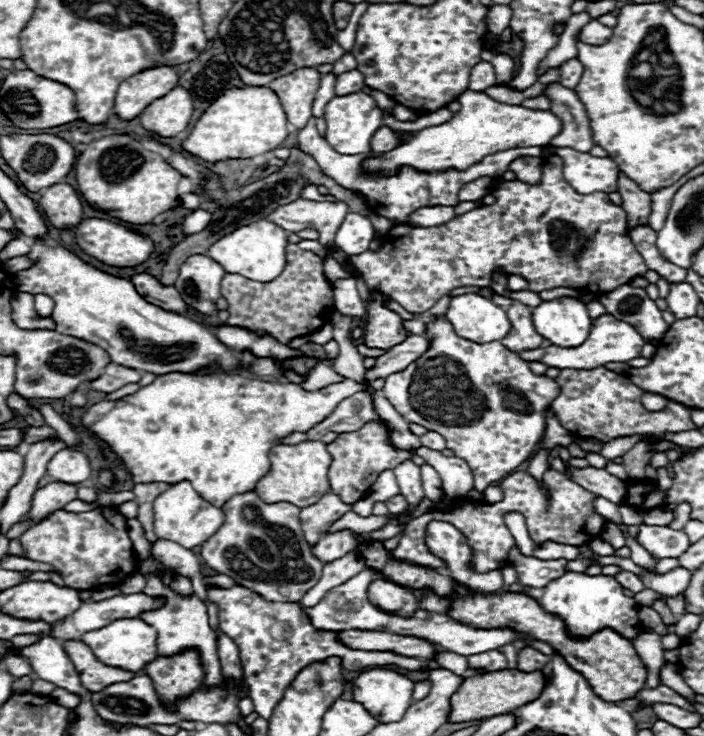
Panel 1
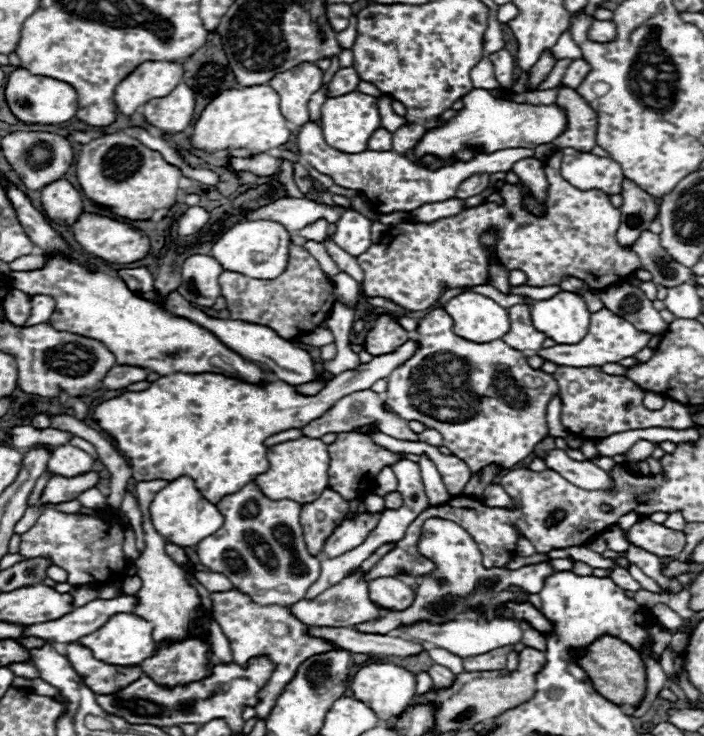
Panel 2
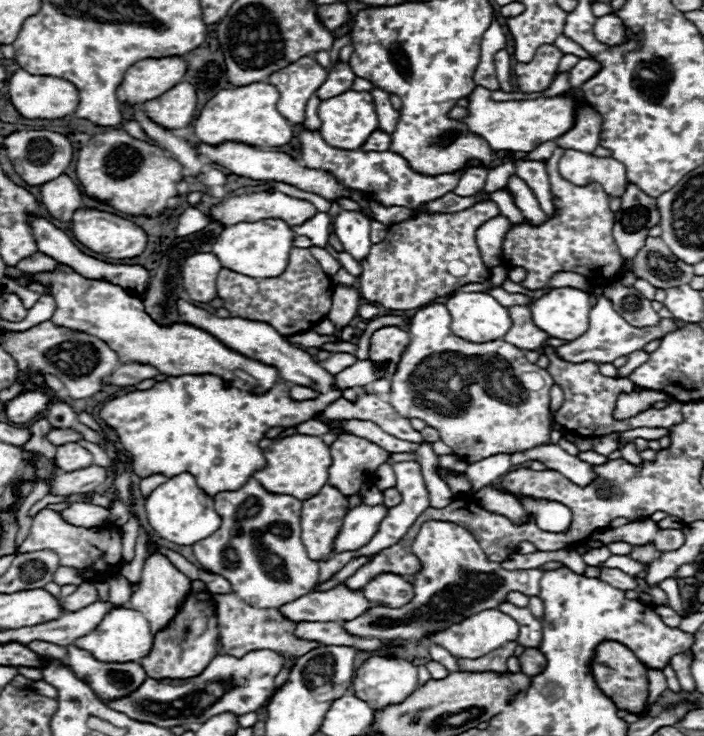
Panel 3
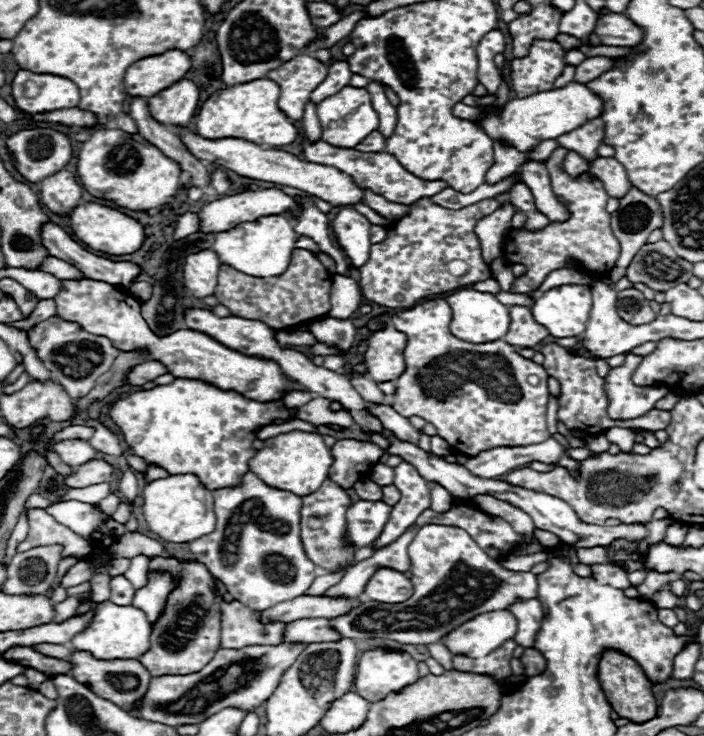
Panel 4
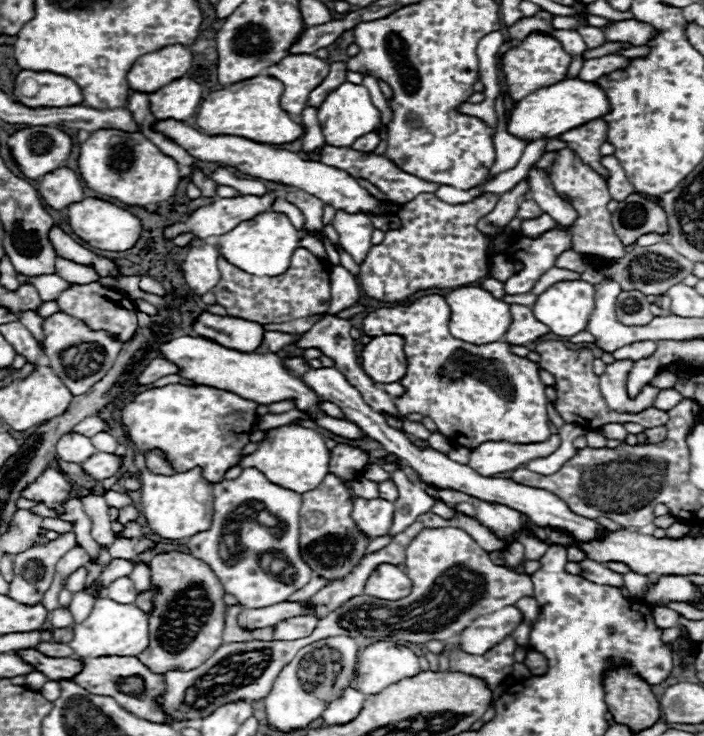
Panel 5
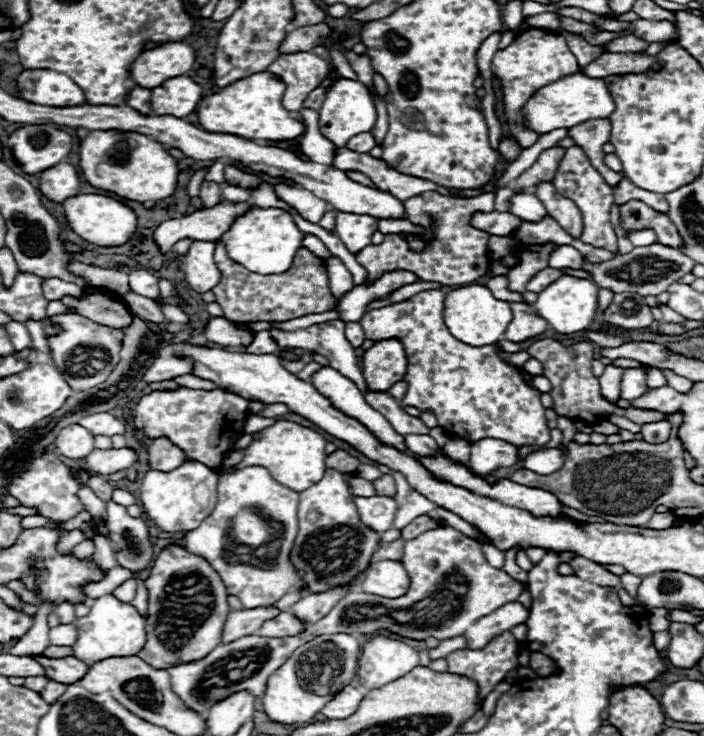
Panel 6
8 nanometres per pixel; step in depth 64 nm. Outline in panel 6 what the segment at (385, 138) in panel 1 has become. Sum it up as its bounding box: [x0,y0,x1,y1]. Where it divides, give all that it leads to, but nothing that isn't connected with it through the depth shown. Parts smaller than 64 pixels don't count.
[346,134,376,152]

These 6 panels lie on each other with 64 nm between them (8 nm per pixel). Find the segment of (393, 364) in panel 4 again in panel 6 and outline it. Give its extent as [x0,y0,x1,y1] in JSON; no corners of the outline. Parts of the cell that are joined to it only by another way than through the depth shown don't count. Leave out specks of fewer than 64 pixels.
[362,340,406,392]

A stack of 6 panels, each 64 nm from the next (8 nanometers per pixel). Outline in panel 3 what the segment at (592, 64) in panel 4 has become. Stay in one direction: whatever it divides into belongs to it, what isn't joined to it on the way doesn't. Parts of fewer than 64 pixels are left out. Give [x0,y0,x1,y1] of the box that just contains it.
[568,58,600,88]

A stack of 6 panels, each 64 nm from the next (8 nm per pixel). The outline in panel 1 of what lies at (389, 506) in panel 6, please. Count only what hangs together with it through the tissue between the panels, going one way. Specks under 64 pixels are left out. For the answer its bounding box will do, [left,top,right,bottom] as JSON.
[310,530,356,564]

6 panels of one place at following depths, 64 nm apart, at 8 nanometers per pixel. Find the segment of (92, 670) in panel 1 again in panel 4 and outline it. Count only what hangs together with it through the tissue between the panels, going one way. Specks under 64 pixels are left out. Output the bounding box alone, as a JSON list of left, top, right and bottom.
[70,652,152,710]

